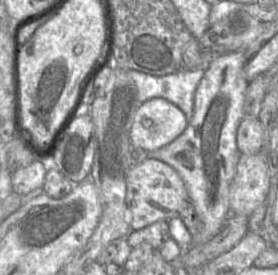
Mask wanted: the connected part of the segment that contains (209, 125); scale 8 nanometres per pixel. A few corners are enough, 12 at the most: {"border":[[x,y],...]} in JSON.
{"border":[[243,50],[214,58],[193,116],[146,151],[183,180],[201,223],[218,235],[241,154],[249,85]]}

